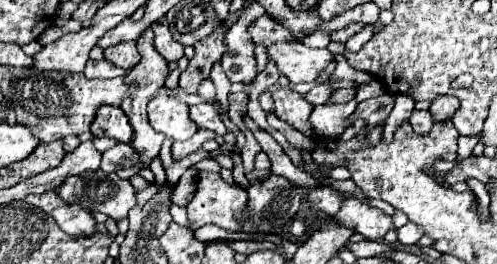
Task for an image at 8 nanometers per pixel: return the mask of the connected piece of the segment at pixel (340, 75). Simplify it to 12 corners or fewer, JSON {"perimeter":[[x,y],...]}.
{"perimeter":[[335,56],[333,90],[369,84],[373,76],[351,68],[345,56]]}

